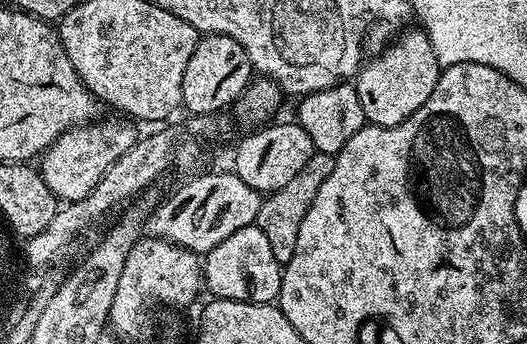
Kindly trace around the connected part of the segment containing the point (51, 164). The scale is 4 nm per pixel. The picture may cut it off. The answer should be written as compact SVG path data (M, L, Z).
M124 118L116 119L120 120L101 119L99 122L68 128L43 153L38 171L46 186L50 186L50 190L56 195L57 201L71 202L86 198L86 194L90 194L90 190L94 190L94 186L102 182L102 174L106 174L106 170L110 170L110 166L114 166L114 162L118 162L118 158L122 158L122 154L126 154L126 150L136 144L137 125Z

